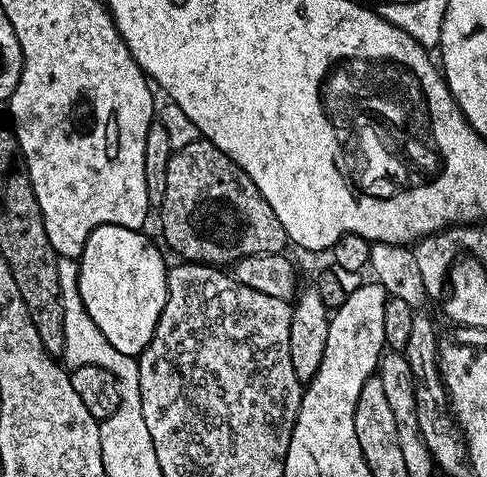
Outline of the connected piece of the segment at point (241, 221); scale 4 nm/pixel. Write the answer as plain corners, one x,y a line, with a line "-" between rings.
202,138
172,151
161,211
164,238
197,264
231,266
246,256
282,253
289,244
285,226
277,222
273,206
265,202
249,174

